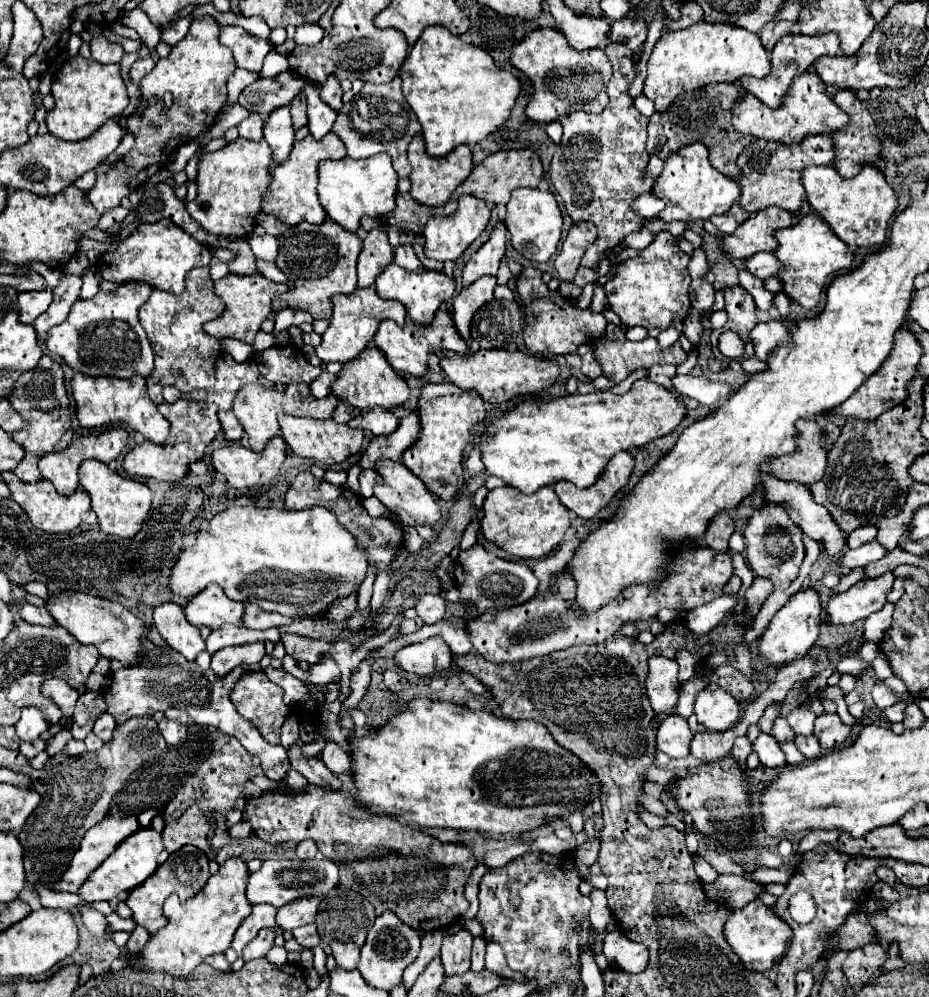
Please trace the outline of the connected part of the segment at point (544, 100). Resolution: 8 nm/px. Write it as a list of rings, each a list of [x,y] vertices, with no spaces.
[[[540,28],[540,30],[534,30],[534,32],[530,32],[530,34],[524,36],[524,40],[512,50],[510,62],[518,70],[522,70],[530,78],[530,82],[532,82],[534,94],[530,96],[530,102],[528,102],[528,106],[526,106],[524,112],[534,122],[554,122],[560,116],[572,114],[572,112],[578,112],[578,110],[588,112],[588,114],[600,114],[608,106],[606,86],[608,86],[608,82],[612,78],[612,64],[606,58],[604,50],[600,50],[600,48],[578,52],[578,50],[574,50],[568,44],[568,40],[564,38],[562,32],[558,32],[554,28]]]

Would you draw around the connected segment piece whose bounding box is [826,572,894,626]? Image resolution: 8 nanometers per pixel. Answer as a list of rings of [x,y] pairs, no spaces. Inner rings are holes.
[[[894,572],[882,574],[880,578],[862,578],[846,592],[832,596],[828,602],[828,616],[830,624],[852,624],[856,620],[868,618],[872,612],[880,610],[888,600],[888,592],[894,584]]]

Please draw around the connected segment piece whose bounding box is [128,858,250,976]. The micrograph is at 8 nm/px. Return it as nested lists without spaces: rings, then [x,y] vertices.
[[[240,858],[226,860],[218,874],[208,878],[208,884],[194,898],[180,902],[178,896],[170,896],[164,902],[164,916],[168,924],[150,936],[142,952],[128,952],[128,964],[134,972],[160,972],[172,976],[188,976],[194,968],[212,954],[224,954],[232,942],[232,936],[240,922],[250,914],[250,902],[246,900],[248,868]]]

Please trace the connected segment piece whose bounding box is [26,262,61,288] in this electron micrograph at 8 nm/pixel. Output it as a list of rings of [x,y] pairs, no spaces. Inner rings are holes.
[[[32,262],[30,264],[26,264],[26,267],[31,271],[38,272],[42,275],[47,281],[47,287],[55,287],[58,285],[61,272],[58,269],[50,268],[41,262]]]

